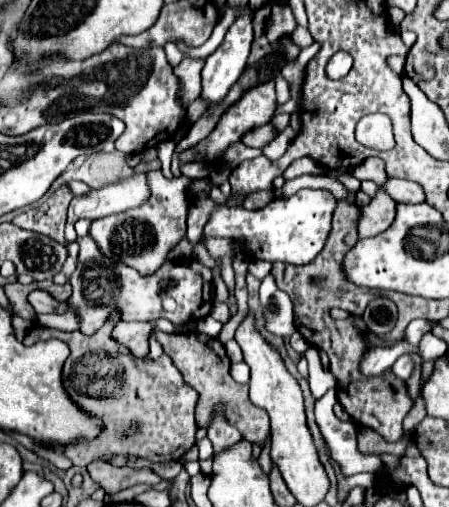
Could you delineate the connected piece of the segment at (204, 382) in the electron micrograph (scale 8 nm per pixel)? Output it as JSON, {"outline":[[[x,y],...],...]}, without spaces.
{"outline":[[[155,330],[155,334],[157,334],[157,340],[163,344],[163,350],[173,358],[175,366],[183,374],[185,382],[199,392],[199,402],[195,408],[197,426],[207,426],[215,404],[225,402],[227,404],[227,420],[241,432],[241,436],[249,442],[263,444],[263,440],[269,434],[269,414],[265,414],[265,410],[261,410],[259,406],[253,406],[253,402],[249,400],[249,386],[247,384],[239,384],[231,378],[229,358],[225,354],[223,344],[217,338],[205,336],[201,332],[165,334],[165,332]]]}

